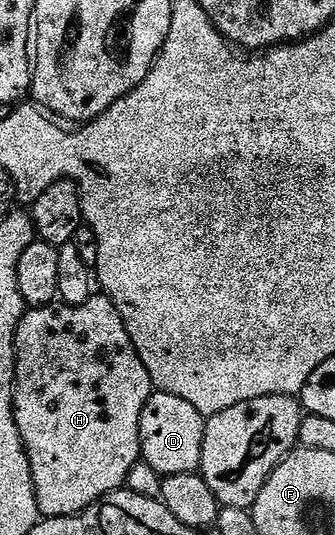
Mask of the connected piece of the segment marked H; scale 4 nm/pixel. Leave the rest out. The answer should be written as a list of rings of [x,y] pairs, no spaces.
[[[103,293],[93,294],[85,304],[77,307],[65,305],[49,305],[47,307],[33,307],[25,310],[16,330],[16,424],[24,442],[24,448],[30,461],[30,469],[34,477],[34,489],[41,516],[49,519],[77,515],[85,511],[91,503],[97,503],[104,495],[111,491],[119,491],[128,482],[130,469],[141,462],[140,453],[140,418],[146,401],[154,393],[150,373],[146,373],[146,365],[138,357],[134,345],[130,341],[130,333],[126,333],[126,325],[108,296]]]

